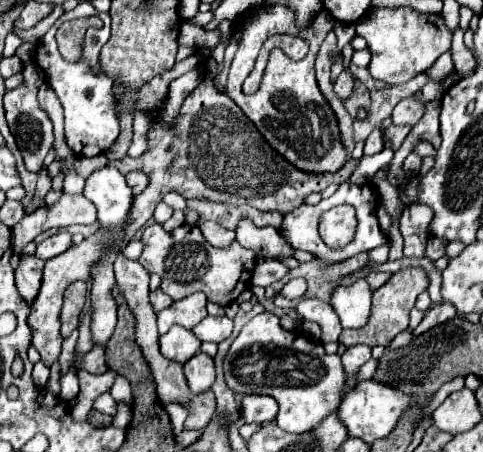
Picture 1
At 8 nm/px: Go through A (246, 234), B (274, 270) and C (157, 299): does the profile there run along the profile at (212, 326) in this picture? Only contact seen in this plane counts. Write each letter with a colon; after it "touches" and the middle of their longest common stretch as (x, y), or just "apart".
A: apart
B: apart
C: apart

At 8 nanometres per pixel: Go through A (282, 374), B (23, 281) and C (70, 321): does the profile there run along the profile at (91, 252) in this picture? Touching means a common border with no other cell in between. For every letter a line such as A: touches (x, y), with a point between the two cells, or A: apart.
A: apart
B: touches (40, 283)
C: touches (62, 305)

